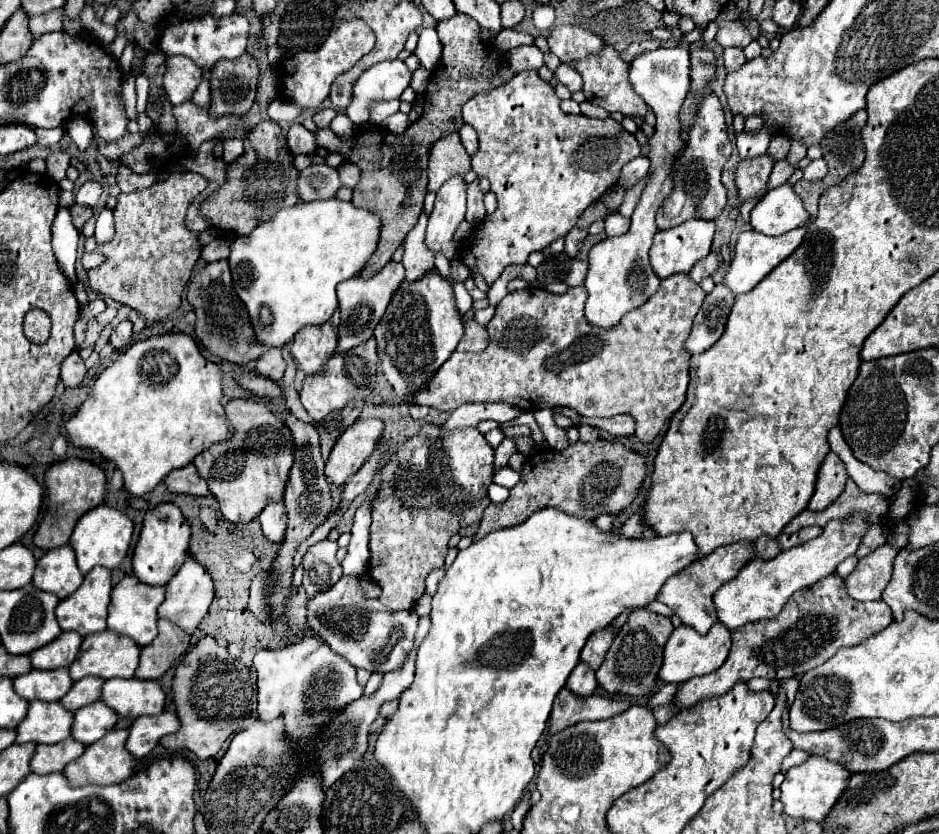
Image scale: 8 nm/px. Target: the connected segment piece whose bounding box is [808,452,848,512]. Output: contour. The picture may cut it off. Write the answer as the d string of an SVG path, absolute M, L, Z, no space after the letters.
M830 452L818 472L816 490L808 502L808 508L816 512L828 508L842 494L846 482L848 482L848 474L844 462L834 452Z

